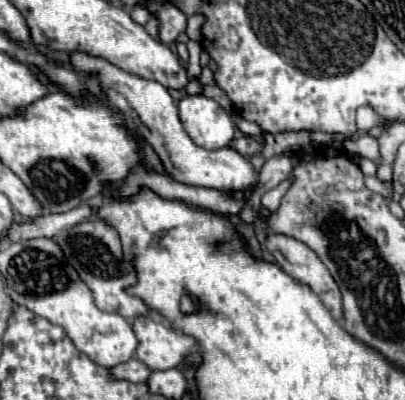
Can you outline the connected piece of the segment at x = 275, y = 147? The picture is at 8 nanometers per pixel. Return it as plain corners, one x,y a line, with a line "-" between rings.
308,130
264,134
264,148
262,148
262,152
260,154
254,154
250,160
252,160
252,164
256,164
256,172
260,172
262,164
268,158
272,158
272,156
276,156
276,154
280,154
280,152
292,148
292,146
300,146
302,148
306,144
312,144
312,136
310,136

